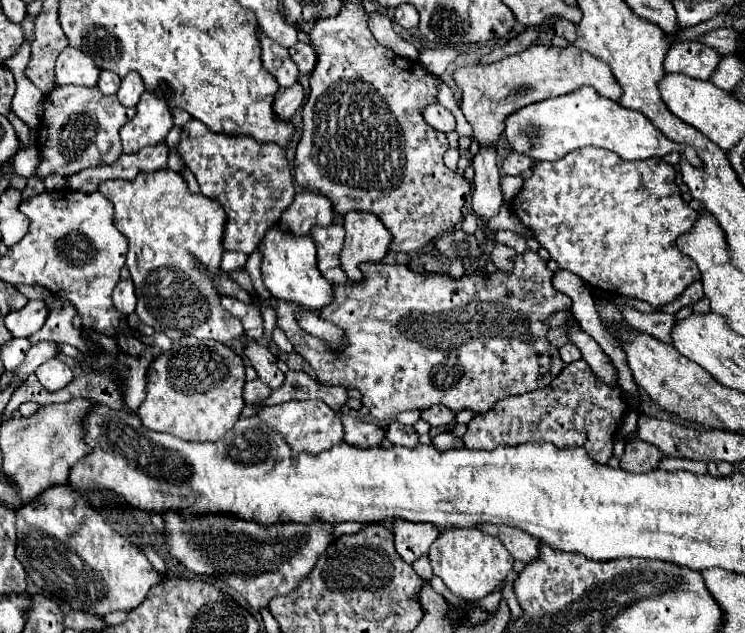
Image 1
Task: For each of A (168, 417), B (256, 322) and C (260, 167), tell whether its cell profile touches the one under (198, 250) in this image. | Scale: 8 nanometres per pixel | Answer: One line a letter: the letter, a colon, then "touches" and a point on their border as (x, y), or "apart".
A: touches (202, 338)
B: touches (232, 315)
C: touches (224, 211)

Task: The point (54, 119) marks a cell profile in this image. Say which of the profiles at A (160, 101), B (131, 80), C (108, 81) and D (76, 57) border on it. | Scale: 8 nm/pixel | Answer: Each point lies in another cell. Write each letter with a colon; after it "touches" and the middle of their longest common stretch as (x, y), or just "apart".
A: touches (120, 130)
B: touches (122, 103)
C: touches (104, 93)
D: touches (76, 85)

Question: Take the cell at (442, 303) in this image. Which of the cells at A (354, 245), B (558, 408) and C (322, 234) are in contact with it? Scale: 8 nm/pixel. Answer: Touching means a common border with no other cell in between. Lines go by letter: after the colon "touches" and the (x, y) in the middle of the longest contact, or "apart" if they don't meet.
A: touches (361, 271)
B: touches (521, 394)
C: touches (339, 282)

